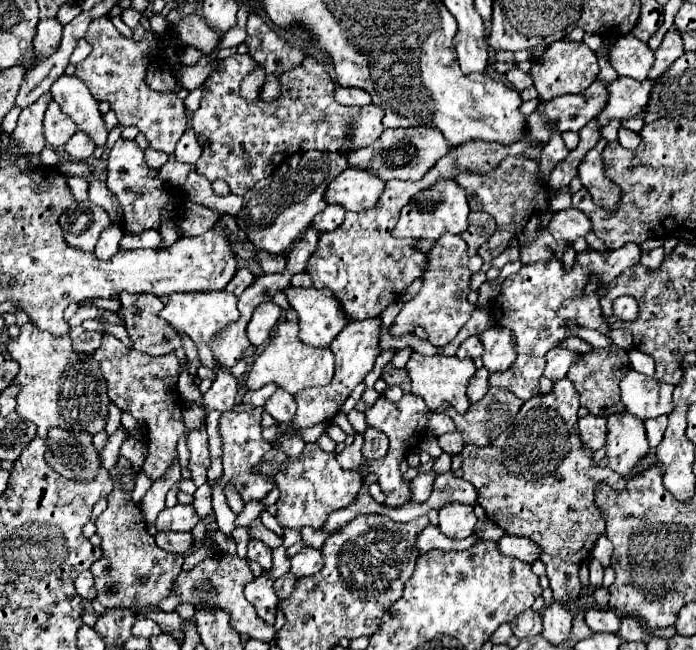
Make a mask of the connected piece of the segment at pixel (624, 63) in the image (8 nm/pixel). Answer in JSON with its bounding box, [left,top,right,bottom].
[611,34,653,80]

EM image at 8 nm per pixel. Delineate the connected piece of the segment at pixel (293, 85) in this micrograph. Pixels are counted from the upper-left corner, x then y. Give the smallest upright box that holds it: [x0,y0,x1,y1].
[193,54,383,196]

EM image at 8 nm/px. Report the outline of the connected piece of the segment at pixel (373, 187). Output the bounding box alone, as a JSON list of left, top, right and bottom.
[327,168,385,212]

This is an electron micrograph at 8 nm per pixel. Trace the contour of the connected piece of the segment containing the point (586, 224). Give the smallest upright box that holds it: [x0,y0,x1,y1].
[549,208,593,242]

